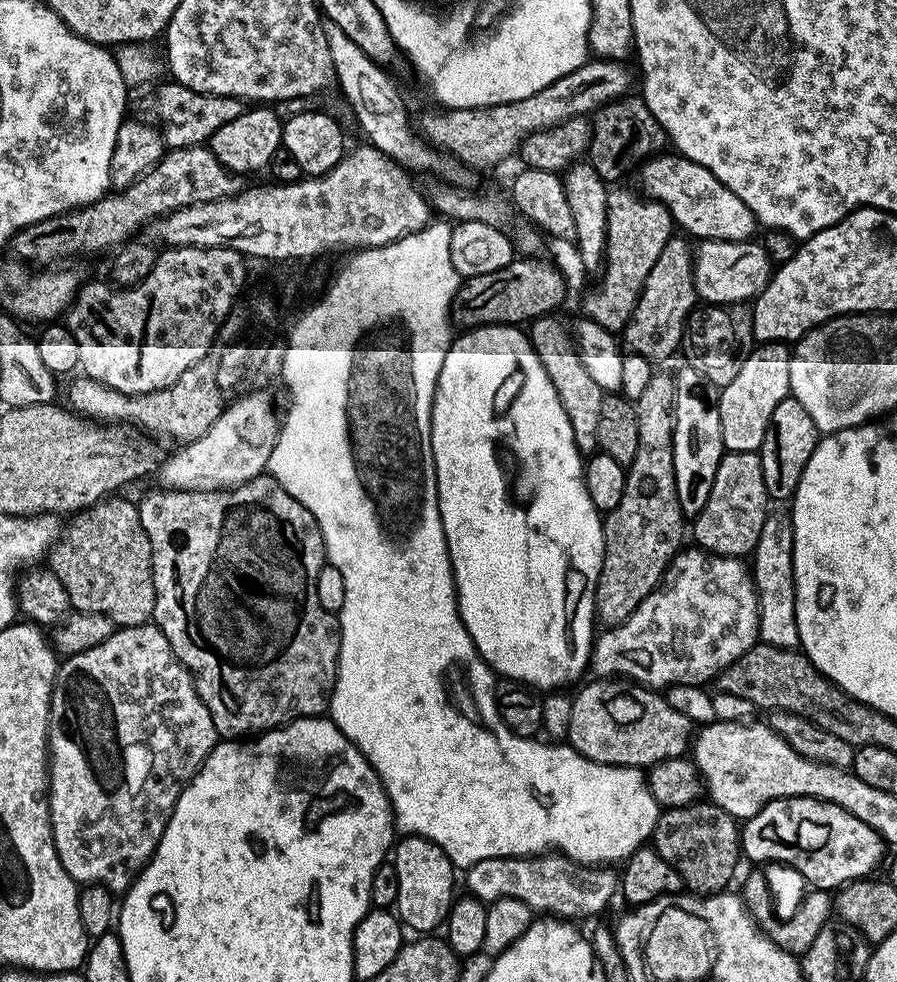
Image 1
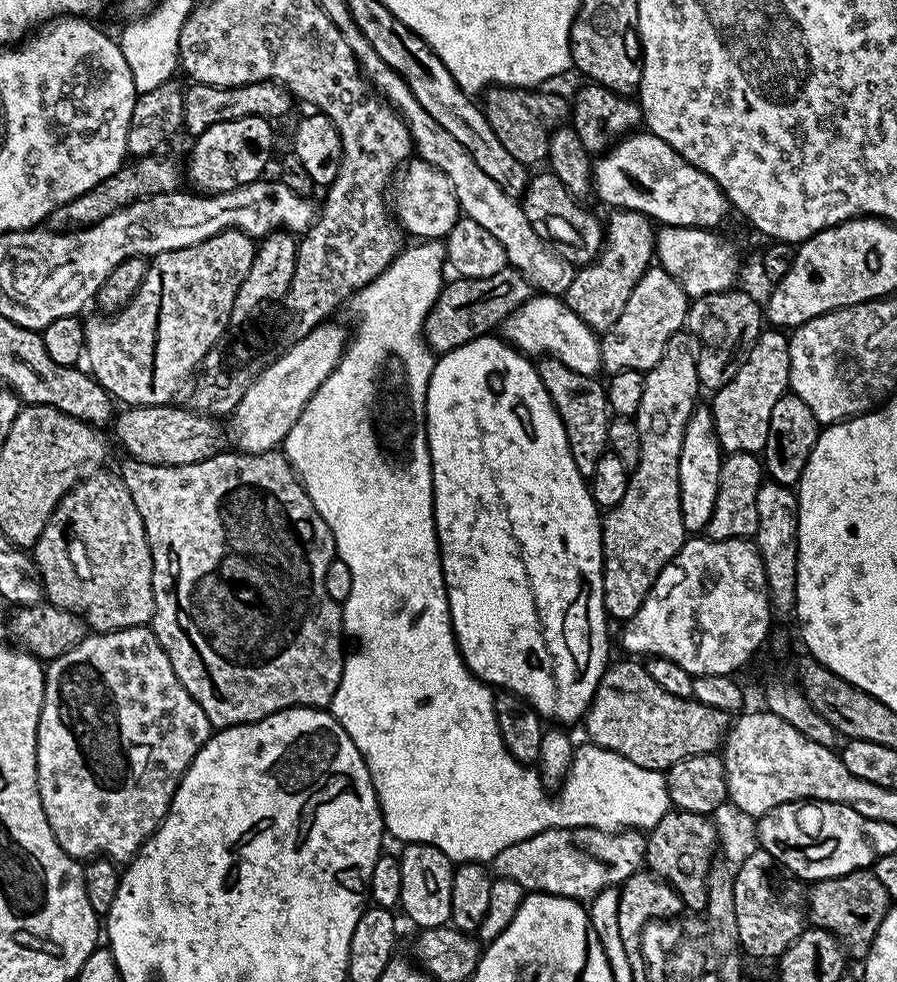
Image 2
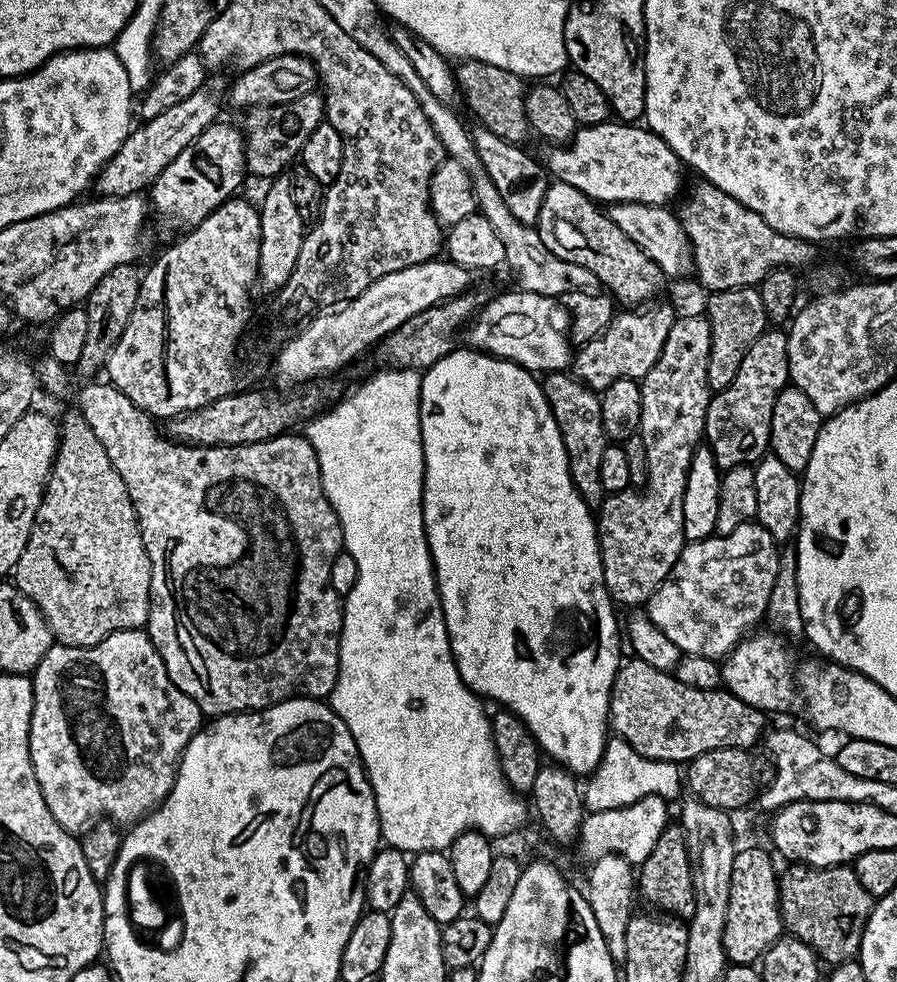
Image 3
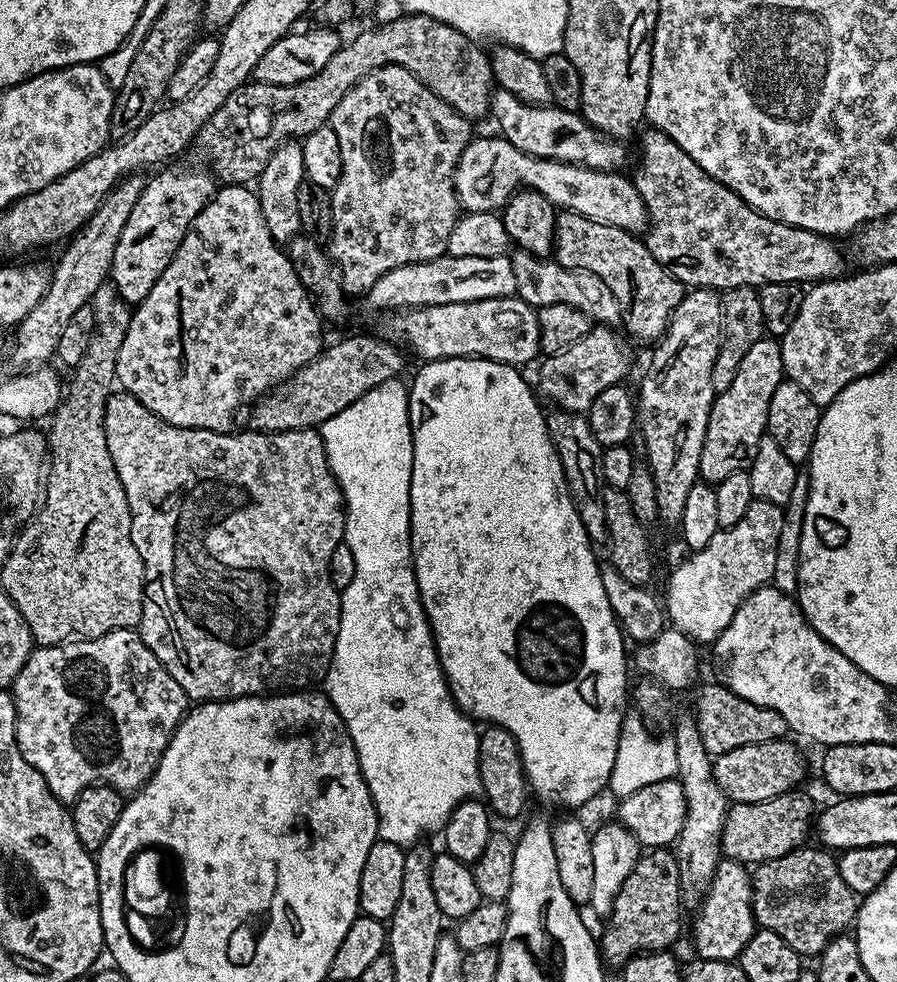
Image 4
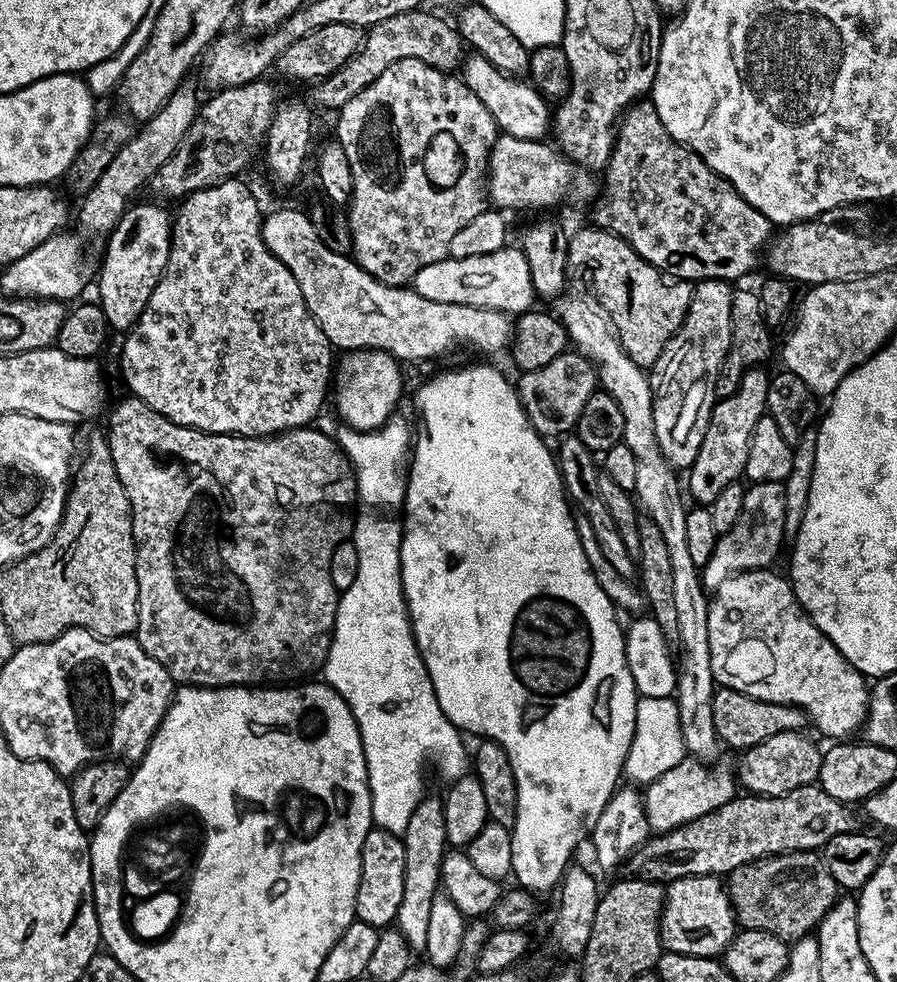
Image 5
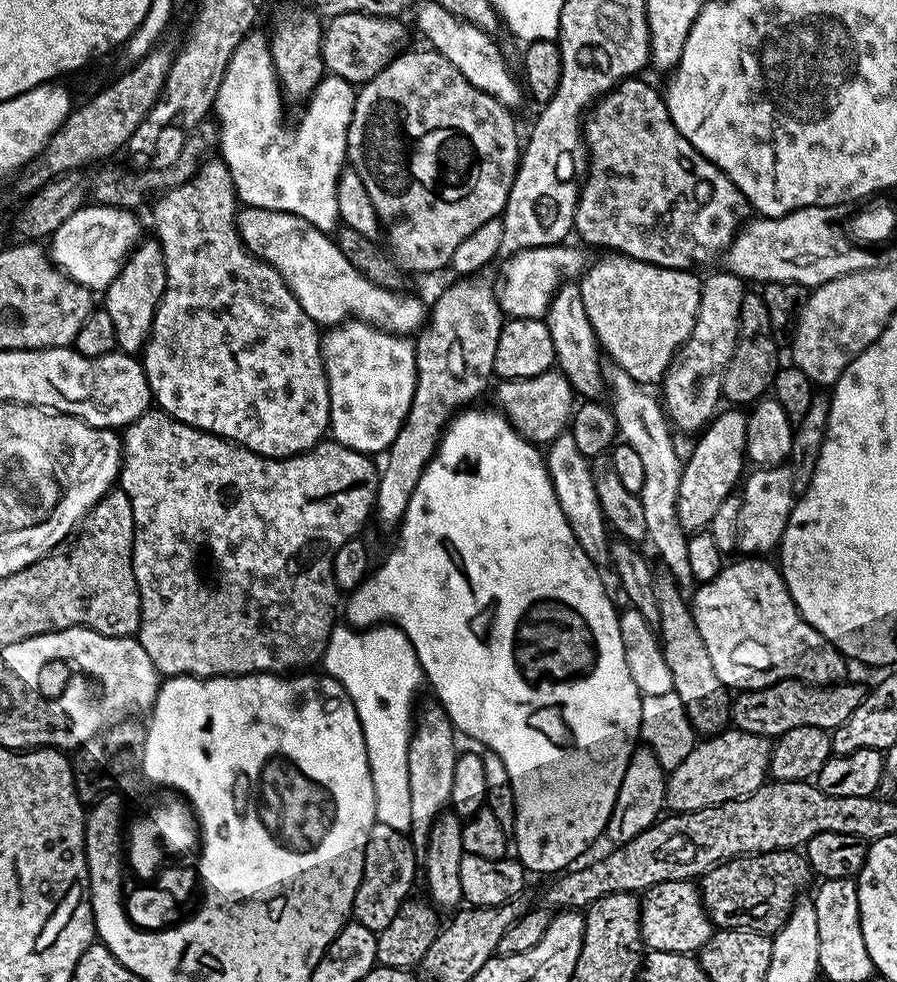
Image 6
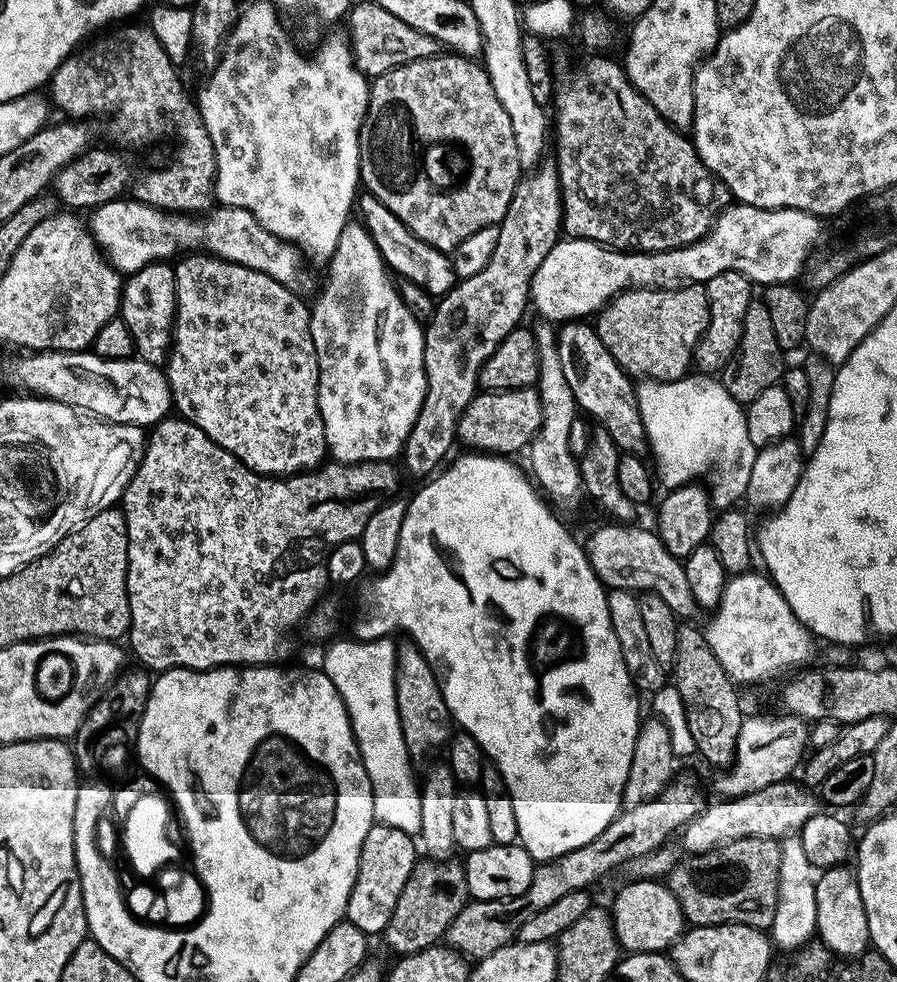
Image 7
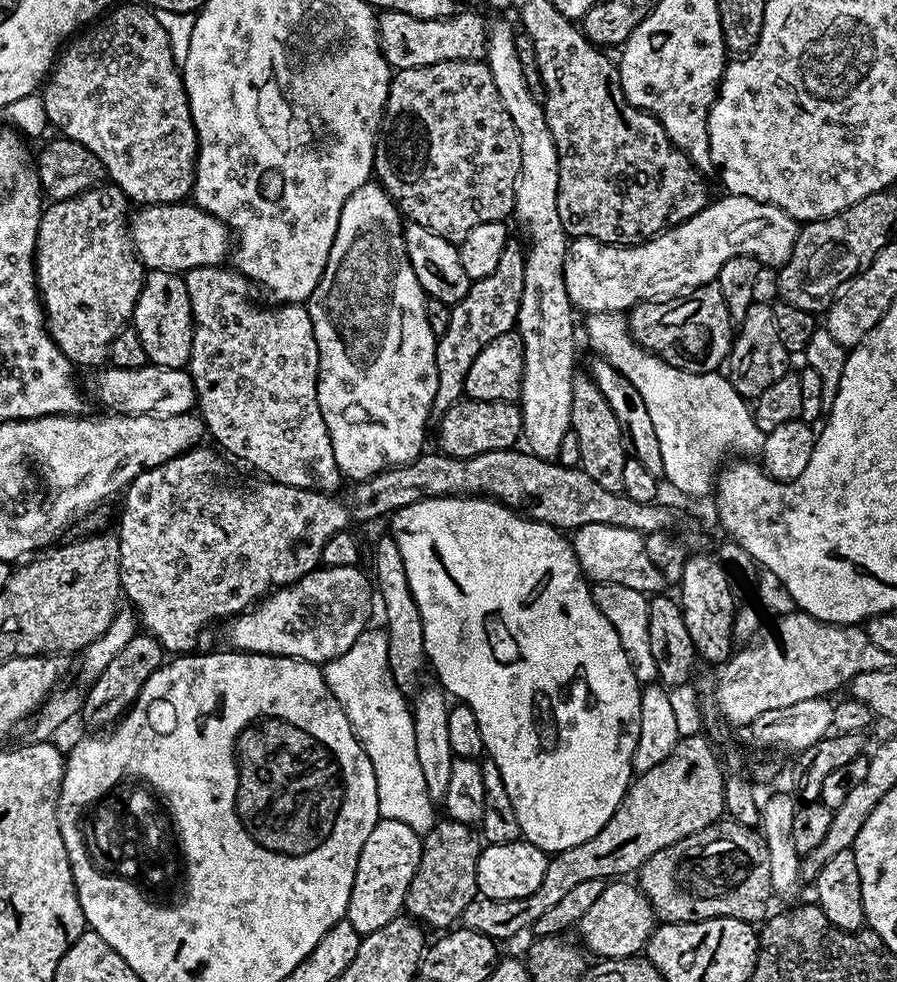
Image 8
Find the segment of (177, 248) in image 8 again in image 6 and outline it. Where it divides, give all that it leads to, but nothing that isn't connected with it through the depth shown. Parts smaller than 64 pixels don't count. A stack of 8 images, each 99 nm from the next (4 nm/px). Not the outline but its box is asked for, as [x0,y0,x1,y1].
[50,202,426,334]

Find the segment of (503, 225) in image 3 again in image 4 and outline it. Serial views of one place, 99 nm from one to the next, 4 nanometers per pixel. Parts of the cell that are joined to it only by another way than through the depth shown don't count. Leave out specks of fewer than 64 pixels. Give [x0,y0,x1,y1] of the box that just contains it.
[510,250,620,325]

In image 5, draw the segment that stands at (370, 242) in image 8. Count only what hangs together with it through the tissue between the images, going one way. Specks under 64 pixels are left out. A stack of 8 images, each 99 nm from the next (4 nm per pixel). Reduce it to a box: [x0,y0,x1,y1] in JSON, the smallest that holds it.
[334,348,404,432]

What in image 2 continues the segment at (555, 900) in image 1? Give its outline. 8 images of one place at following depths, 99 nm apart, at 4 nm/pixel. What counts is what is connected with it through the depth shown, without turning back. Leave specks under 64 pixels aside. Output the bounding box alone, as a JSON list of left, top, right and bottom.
[490,828,646,902]

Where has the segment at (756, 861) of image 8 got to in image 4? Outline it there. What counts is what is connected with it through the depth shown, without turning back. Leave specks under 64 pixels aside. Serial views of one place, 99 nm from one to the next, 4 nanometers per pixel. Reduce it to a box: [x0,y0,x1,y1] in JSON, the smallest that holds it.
[752,846,858,957]

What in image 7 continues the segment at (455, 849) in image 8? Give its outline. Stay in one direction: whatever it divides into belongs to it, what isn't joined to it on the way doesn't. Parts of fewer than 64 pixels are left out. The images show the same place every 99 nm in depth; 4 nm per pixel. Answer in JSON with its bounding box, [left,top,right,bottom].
[382,858,469,956]

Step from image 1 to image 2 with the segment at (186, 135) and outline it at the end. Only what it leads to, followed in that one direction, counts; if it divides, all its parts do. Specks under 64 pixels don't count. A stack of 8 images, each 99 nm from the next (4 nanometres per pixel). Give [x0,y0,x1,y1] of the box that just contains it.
[183,80,294,138]

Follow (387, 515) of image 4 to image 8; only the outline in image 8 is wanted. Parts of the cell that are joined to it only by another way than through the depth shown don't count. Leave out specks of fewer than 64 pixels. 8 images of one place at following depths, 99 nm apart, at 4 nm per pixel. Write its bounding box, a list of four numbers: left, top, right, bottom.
[323,630,438,834]

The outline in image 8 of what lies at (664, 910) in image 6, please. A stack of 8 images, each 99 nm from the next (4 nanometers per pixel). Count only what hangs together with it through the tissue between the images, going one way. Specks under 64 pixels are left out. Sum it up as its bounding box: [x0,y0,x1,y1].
[578,878,658,960]

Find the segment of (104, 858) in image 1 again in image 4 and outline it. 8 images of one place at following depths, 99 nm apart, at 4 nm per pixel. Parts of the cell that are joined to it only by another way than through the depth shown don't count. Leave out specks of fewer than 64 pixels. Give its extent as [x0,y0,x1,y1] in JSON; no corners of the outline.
[10,628,190,806]

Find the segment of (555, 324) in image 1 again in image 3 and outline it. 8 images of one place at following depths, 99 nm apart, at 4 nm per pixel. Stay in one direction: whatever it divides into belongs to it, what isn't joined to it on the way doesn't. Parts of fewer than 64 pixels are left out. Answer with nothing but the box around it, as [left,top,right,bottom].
[542,371,610,509]

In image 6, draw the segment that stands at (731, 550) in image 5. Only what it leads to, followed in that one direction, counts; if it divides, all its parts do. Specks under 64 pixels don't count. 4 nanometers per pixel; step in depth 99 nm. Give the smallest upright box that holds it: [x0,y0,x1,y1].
[736,463,798,554]

